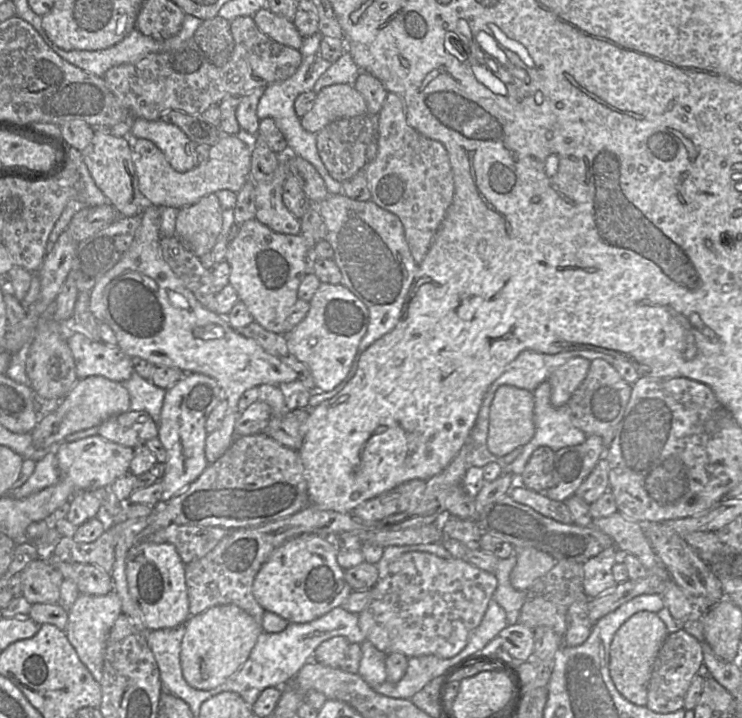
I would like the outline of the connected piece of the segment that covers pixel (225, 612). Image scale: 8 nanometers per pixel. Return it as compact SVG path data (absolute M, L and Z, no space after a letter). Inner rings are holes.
M236 605L211 607L186 621L182 640L181 666L187 683L198 690L212 690L225 683L247 661L262 627Z

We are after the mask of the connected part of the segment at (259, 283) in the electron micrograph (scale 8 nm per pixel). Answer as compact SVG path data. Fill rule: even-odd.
M257 219L245 221L229 241L225 261L230 266L229 284L254 321L264 329L286 335L285 321L297 301L298 287L307 274L309 241L301 234L275 233Z

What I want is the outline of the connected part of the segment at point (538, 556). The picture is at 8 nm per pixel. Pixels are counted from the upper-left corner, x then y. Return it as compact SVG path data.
M534 548L517 549L515 553L517 562L511 571L510 582L519 591L527 591L556 564L552 556Z

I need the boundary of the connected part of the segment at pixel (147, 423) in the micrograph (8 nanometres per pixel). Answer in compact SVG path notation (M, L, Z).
M131 411L108 418L99 425L98 435L125 447L136 448L148 440L158 437L158 426L146 411Z

